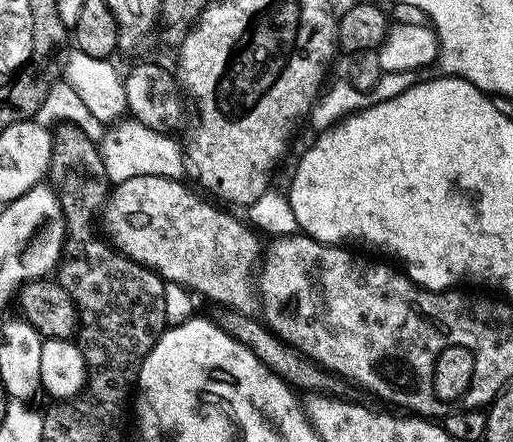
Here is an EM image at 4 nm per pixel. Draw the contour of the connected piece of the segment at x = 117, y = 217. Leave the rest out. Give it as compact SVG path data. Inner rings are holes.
M162 175L133 176L132 179L117 183L100 210L100 226L102 222L106 229L105 237L118 253L153 270L166 282L180 284L200 296L203 294L211 298L211 303L246 310L249 302L256 298L252 271L260 262L259 235L243 219L242 223L240 219L233 218L229 209L207 200L201 193L193 194L184 183Z

